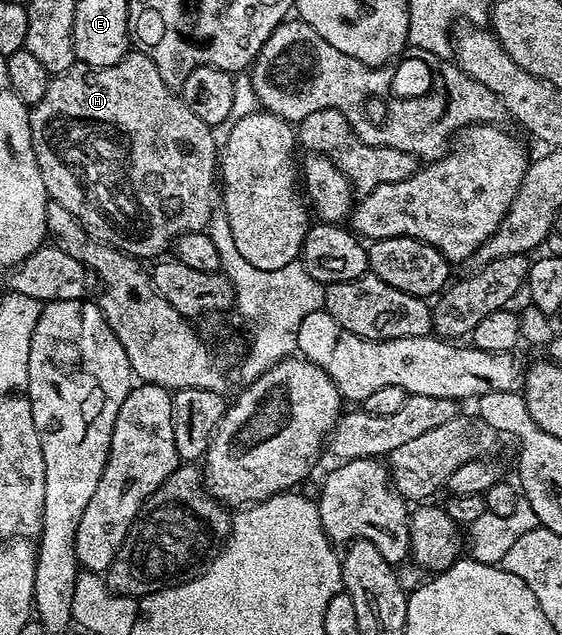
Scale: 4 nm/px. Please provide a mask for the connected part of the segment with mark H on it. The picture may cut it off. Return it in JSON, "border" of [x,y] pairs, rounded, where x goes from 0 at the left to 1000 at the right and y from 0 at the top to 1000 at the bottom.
{"border":[[[233,79],[215,91],[215,98],[201,104],[160,107],[155,101],[135,99],[133,106],[121,113],[93,118],[87,135],[80,142],[80,154],[73,154],[73,161],[66,161],[53,172],[53,180],[59,243],[66,249],[66,261],[73,268],[84,307],[109,324],[116,324],[116,331],[123,331],[123,337],[130,337],[130,343],[141,346],[141,354],[164,375],[180,378],[187,384],[199,384],[201,389],[242,406],[256,406],[254,403],[283,406],[295,398],[290,395],[295,391],[299,395],[320,372],[367,361],[379,323],[386,315],[386,250],[391,247],[393,233],[379,224],[374,209],[377,197],[358,192],[358,186],[351,186],[351,180],[336,173],[324,150],[313,148],[297,134],[294,123],[286,123],[286,110],[272,104],[272,91],[246,79]]]}

